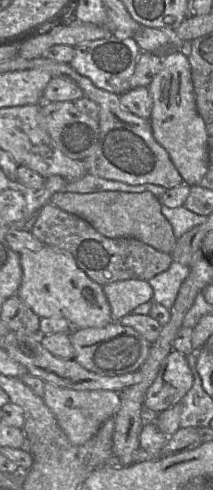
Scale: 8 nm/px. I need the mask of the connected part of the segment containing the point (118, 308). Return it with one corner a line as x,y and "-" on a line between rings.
127,279
102,286
111,307
113,321
119,321
137,306
153,298
153,288
144,280

